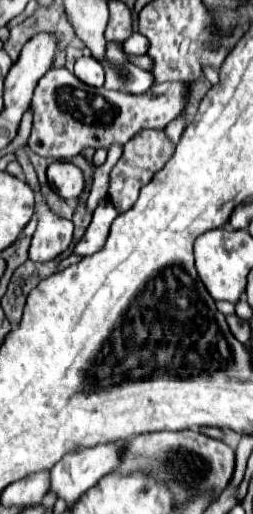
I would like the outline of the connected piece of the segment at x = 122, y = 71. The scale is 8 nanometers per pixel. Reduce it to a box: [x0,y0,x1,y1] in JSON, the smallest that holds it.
[100,43,154,95]

